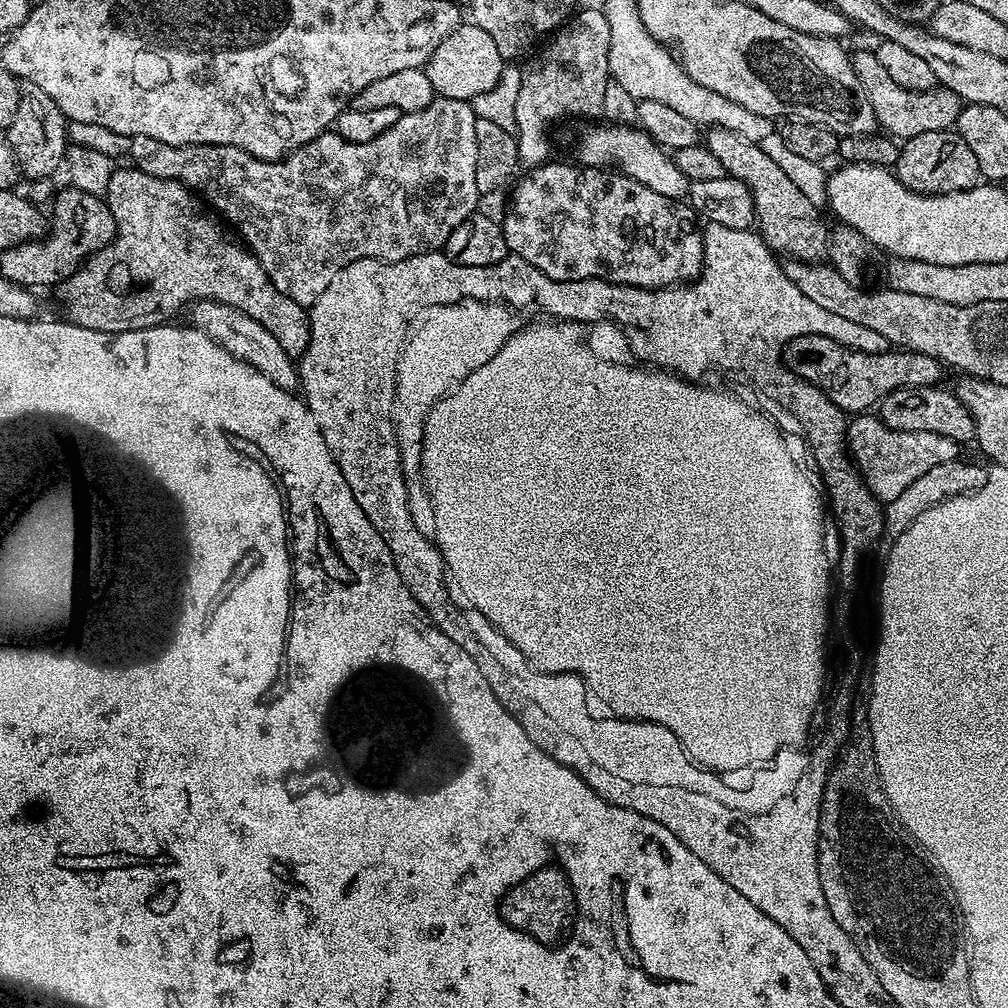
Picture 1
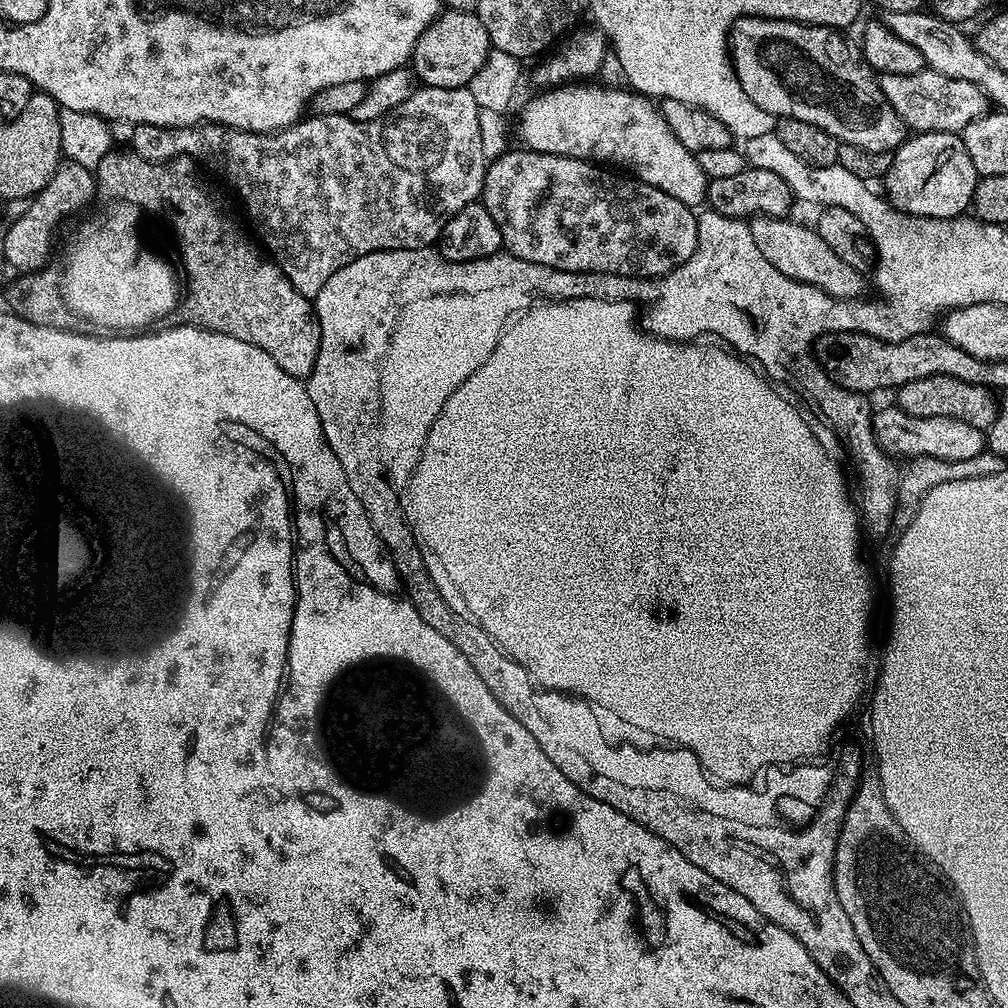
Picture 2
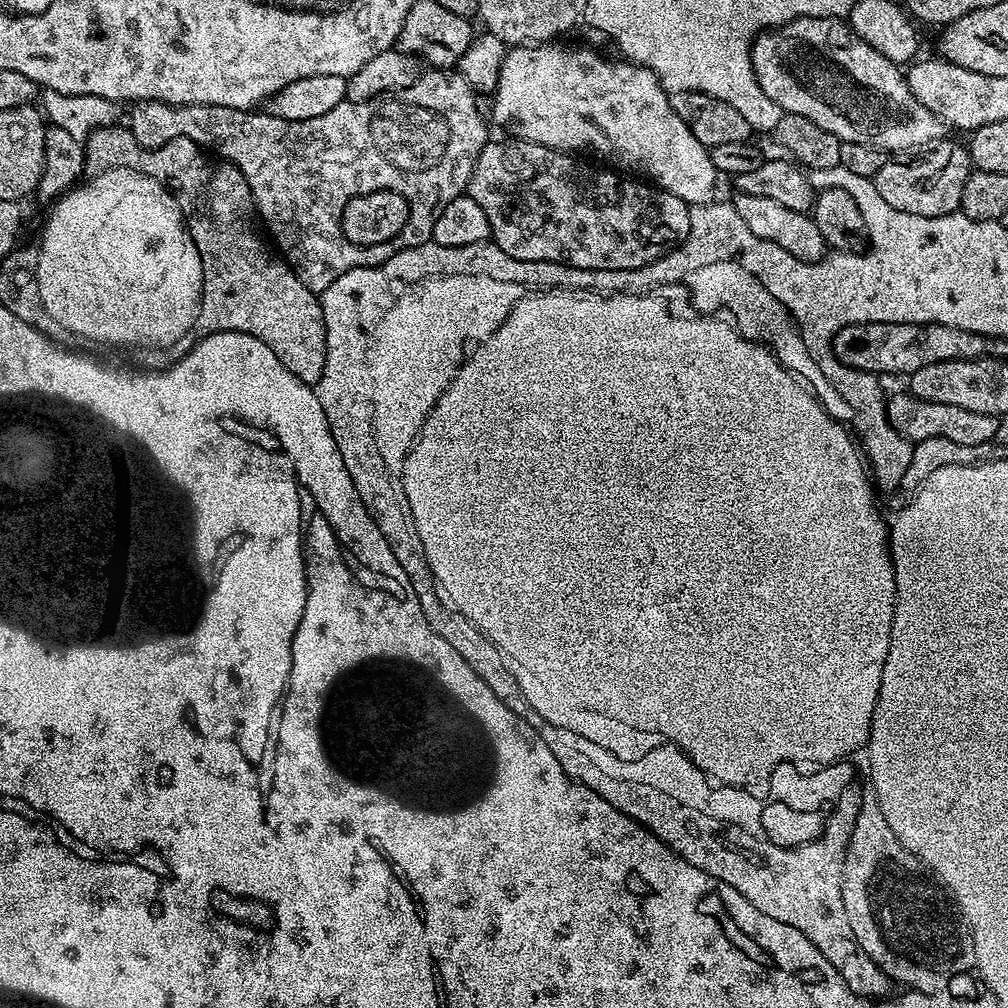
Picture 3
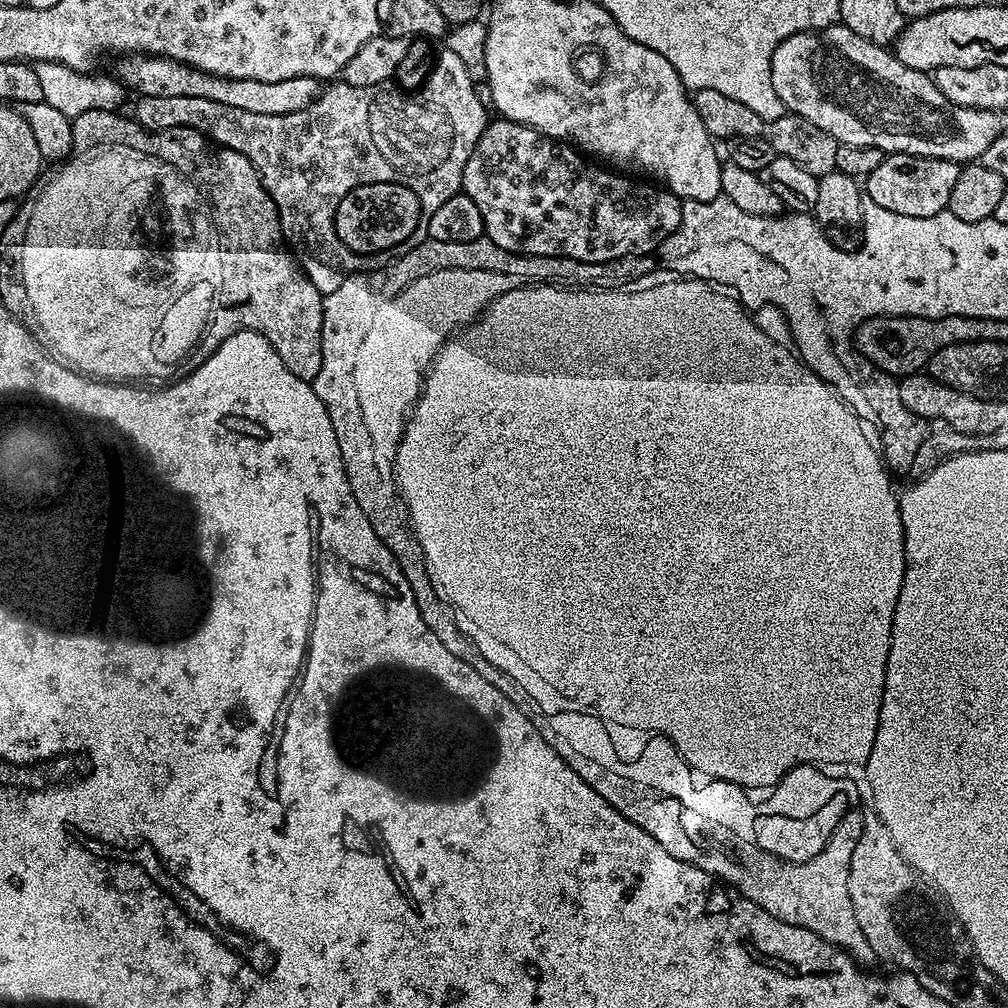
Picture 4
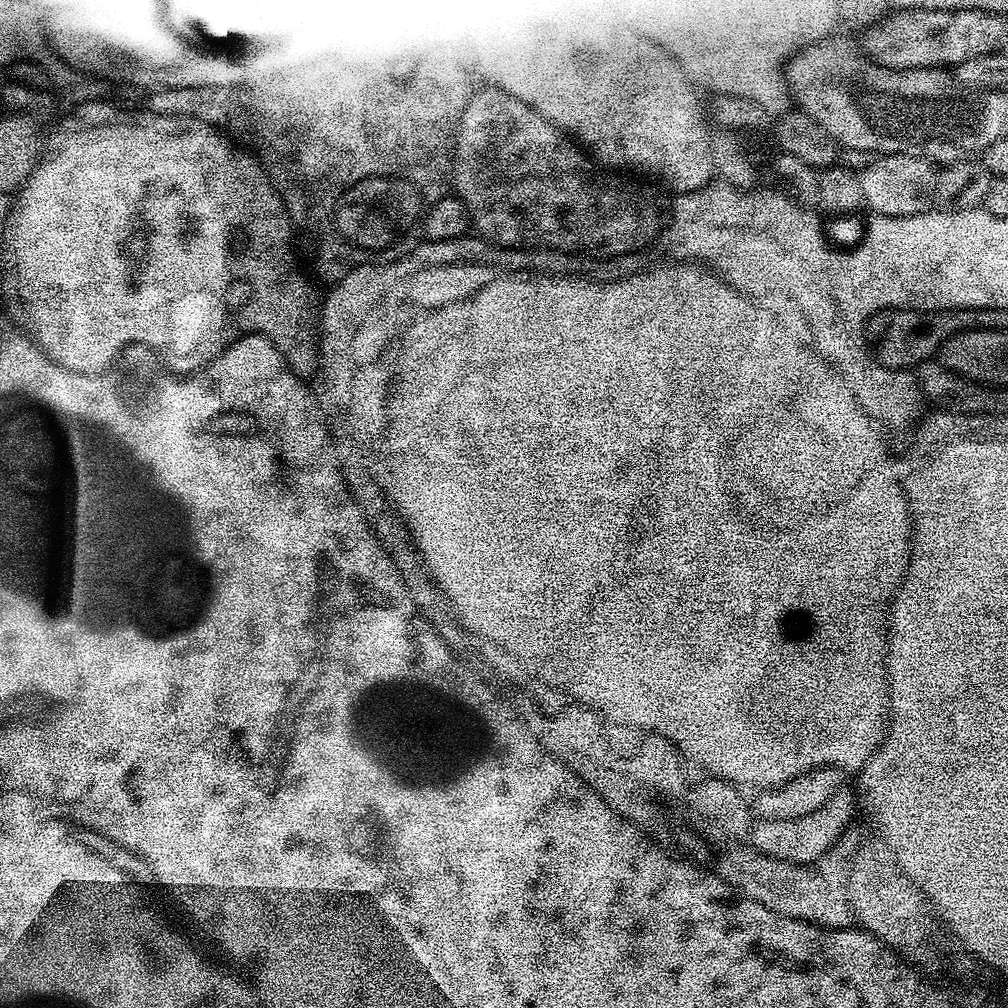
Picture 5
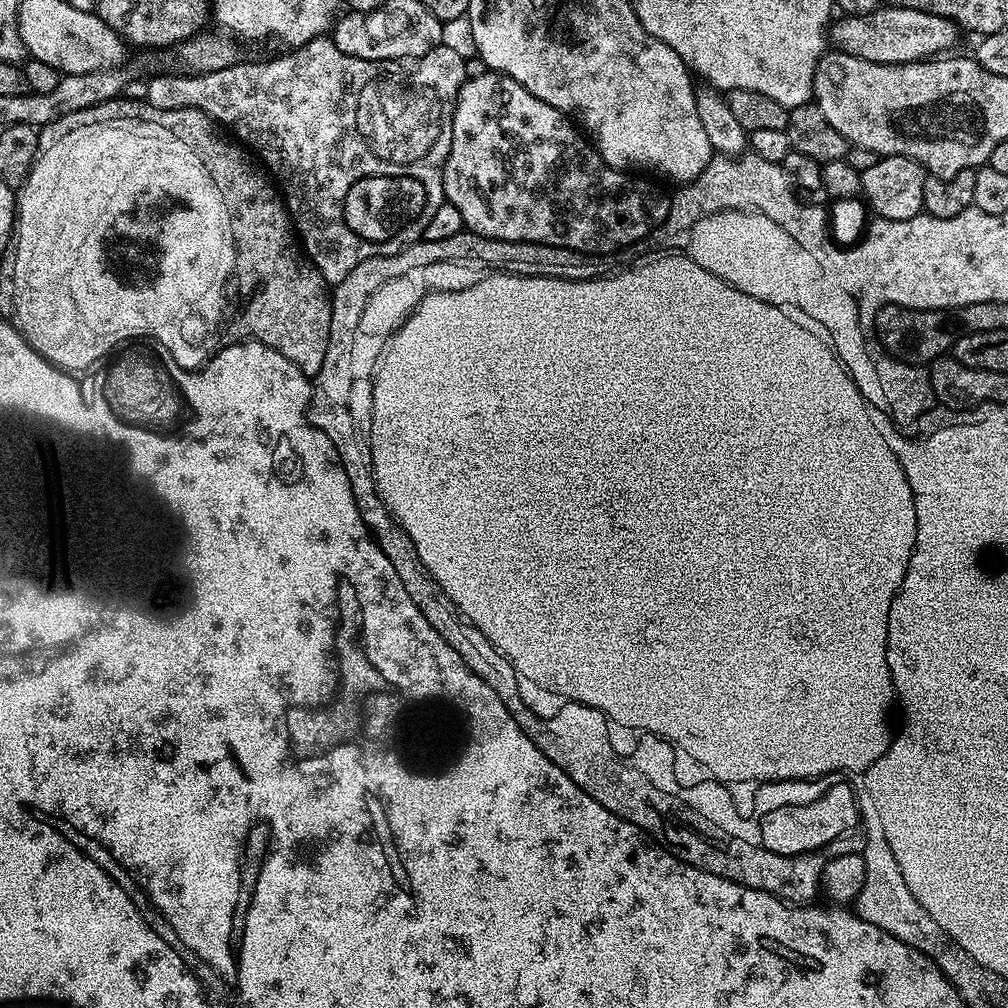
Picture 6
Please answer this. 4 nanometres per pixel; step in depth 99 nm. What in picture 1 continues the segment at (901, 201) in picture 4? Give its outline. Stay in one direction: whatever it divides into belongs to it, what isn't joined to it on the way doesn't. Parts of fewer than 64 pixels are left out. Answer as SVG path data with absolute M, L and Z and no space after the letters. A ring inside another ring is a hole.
M927 132L903 141L895 174L910 190L923 196L945 196L947 192L967 192L981 179L978 158L974 158L970 146L962 142L959 132Z

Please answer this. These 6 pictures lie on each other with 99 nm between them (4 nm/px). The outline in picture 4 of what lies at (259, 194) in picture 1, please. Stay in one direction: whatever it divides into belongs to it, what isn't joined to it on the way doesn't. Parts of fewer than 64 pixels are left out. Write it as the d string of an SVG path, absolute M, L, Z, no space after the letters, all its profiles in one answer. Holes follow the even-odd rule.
M449 50L442 52L436 60L436 69L429 74L421 92L403 92L400 88L392 88L391 83L350 86L343 82L332 82L320 92L312 104L288 114L252 114L208 98L140 96L137 99L134 119L150 132L172 127L190 127L207 136L214 144L238 150L238 154L246 154L246 158L250 158L250 162L258 170L260 180L278 210L280 229L284 231L284 239L290 245L300 267L320 293L327 294L338 290L345 276L386 268L399 256L405 256L407 252L423 244L428 239L428 227L434 210L438 210L438 206L442 206L446 198L461 191L466 162L478 138L482 138L484 127L490 123L490 112L478 102L473 80L457 54ZM368 186L410 186L420 196L424 214L418 232L406 246L400 246L390 254L352 258L344 248L340 248L338 240L332 234L334 216L340 204L350 194Z

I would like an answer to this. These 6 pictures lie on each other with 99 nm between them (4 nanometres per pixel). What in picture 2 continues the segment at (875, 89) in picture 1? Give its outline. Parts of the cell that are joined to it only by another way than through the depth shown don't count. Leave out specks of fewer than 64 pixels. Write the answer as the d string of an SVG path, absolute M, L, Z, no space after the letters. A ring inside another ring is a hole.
M925 70L918 74L883 74L879 77L882 94L894 106L896 113L903 118L905 125L913 133L917 132L954 132L963 133L970 122L989 111L990 101L983 90L974 82L964 82L962 78L946 78Z

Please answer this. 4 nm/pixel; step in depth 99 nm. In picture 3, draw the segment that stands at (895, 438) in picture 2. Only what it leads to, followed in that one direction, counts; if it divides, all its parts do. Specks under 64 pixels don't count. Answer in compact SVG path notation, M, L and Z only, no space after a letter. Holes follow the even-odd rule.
M907 390L896 392L893 396L891 393L886 403L892 428L913 442L926 438L951 438L953 442L965 446L982 446L982 442L995 441L996 431L1000 428L1000 420L990 414L978 414L978 410L965 410L963 406L948 406L946 402L923 400Z

